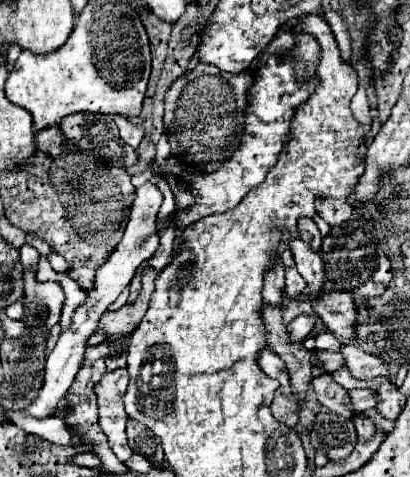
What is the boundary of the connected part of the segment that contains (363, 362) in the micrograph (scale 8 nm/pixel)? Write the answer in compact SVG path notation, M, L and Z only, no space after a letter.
M347 344L347 346L341 346L339 352L345 356L345 366L349 368L349 372L355 380L371 380L381 374L387 376L385 362L373 354L363 352L359 346Z

